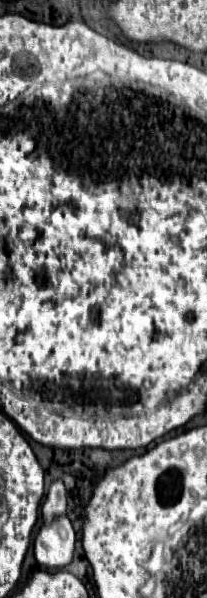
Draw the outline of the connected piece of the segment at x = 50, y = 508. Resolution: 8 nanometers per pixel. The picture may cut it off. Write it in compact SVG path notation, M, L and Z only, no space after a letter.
M54 479L42 503L42 519L48 523L56 515L64 515L64 513L66 513L66 489L60 479Z

